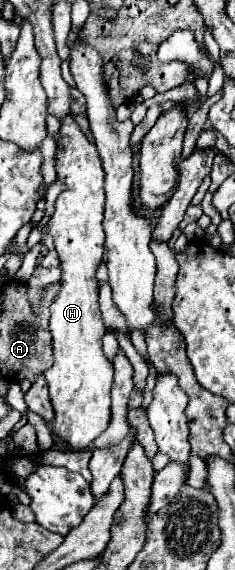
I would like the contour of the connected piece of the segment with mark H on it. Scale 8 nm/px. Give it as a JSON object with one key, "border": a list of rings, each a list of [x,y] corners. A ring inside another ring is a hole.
{"border":[[[74,117],[66,119],[60,129],[56,173],[66,185],[56,201],[56,211],[48,223],[54,247],[60,259],[60,289],[50,305],[50,331],[54,339],[54,365],[44,373],[50,399],[56,411],[54,437],[68,445],[68,449],[88,449],[92,441],[110,423],[110,389],[112,363],[102,351],[102,337],[106,325],[98,305],[96,269],[104,257],[104,169],[98,159],[96,145],[90,143]]]}

